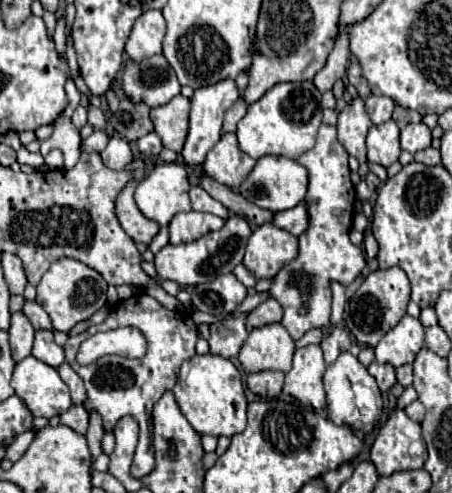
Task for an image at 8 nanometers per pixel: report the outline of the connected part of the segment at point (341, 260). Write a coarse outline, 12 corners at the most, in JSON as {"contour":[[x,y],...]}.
{"contour":[[321,124],[309,230],[271,284],[291,338],[329,324],[331,282],[365,266],[349,242],[355,188],[337,128]]}

